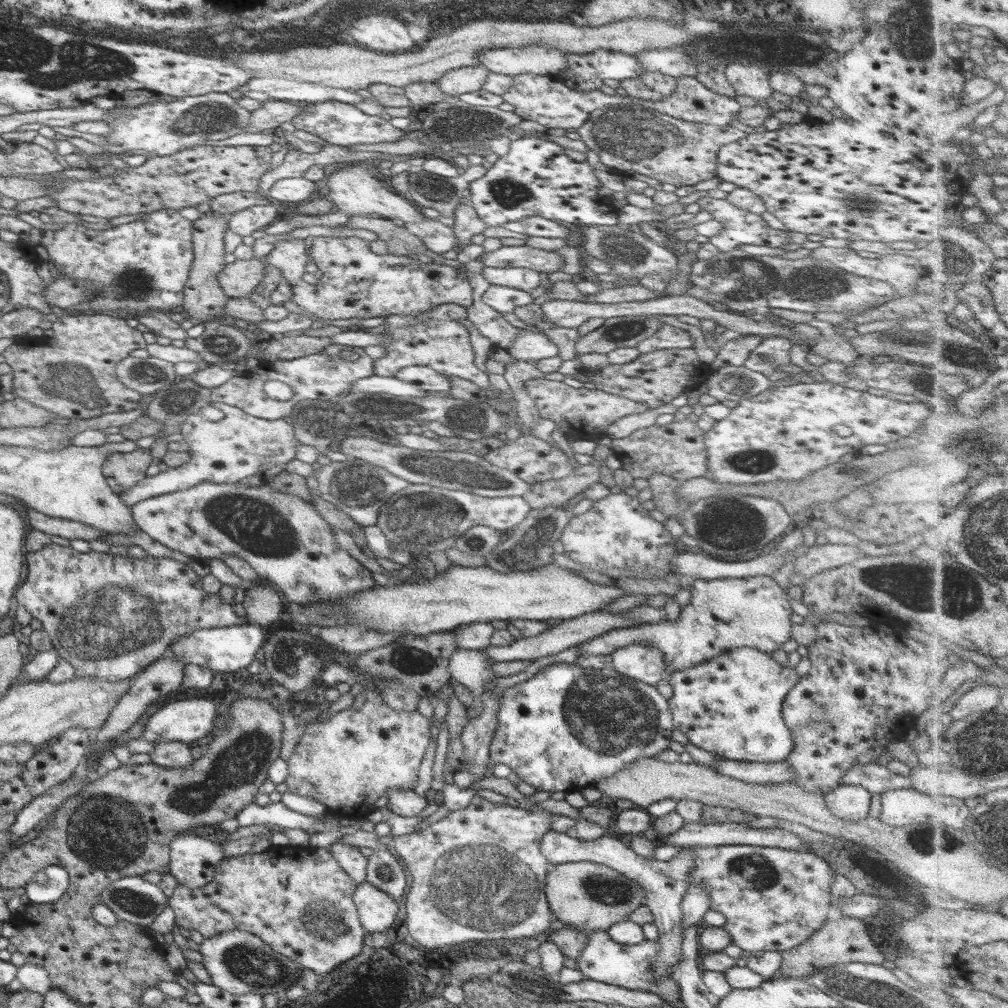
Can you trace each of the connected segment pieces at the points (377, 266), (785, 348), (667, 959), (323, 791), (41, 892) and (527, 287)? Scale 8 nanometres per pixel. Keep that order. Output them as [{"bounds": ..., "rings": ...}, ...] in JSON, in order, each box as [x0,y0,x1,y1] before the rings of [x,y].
[{"bounds":[290,238,472,322],"rings":[[[313,238],[308,257],[315,263],[323,276],[309,288],[292,292],[290,301],[306,315],[313,315],[315,319],[328,322],[330,320],[345,320],[350,318],[367,319],[387,317],[390,315],[416,316],[441,304],[455,304],[467,309],[472,304],[472,290],[463,273],[449,266],[442,266],[433,261],[431,264],[422,264],[413,256],[396,256],[385,253],[378,255],[370,251],[363,239],[355,238]]]},{"bounds":[744,336,793,377],"rings":[[[781,336],[763,337],[761,342],[753,348],[745,359],[744,370],[753,370],[766,377],[777,368],[790,364],[789,348],[793,342]]]},{"bounds":[539,829,692,983],"rings":[[[549,829],[539,840],[539,852],[550,867],[567,862],[587,862],[601,864],[620,873],[623,877],[633,880],[645,892],[643,904],[651,911],[653,924],[657,927],[658,938],[655,941],[655,960],[651,960],[651,981],[657,983],[663,977],[671,978],[673,967],[679,963],[681,956],[681,901],[689,885],[689,871],[692,856],[688,848],[681,847],[678,854],[667,861],[648,860],[637,856],[614,835],[599,836],[597,840],[577,840]]]},{"bounds":[285,690,444,820],"rings":[[[366,690],[363,705],[358,710],[352,706],[319,723],[306,726],[299,736],[297,745],[287,758],[287,773],[285,787],[287,791],[305,796],[323,804],[328,812],[337,818],[363,820],[377,805],[381,804],[387,790],[413,789],[417,781],[417,772],[425,749],[428,747],[431,736],[431,726],[440,730],[444,723],[439,723],[434,716],[424,718],[419,712],[396,712],[388,708],[377,692]]]},{"bounds":[23,865,69,904],"rings":[[[50,865],[42,871],[47,877],[46,882],[40,884],[33,878],[23,886],[23,890],[26,892],[25,896],[31,904],[55,902],[69,886],[68,874],[63,868]]]},{"bounds":[483,268,540,293],"rings":[[[484,268],[483,278],[492,286],[503,286],[525,293],[540,286],[539,273],[527,268]]]}]

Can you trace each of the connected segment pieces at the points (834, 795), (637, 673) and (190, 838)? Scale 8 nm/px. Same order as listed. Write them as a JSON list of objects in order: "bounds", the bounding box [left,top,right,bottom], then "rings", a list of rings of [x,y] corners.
[{"bounds":[823,785,871,820],"rings":[[[840,785],[823,795],[833,816],[843,820],[861,820],[869,812],[871,794],[863,786]]]},{"bounds":[610,644,664,686],"rings":[[[627,644],[610,654],[610,666],[615,672],[654,686],[664,677],[663,654],[647,644]]]},{"bounds":[169,834,224,888],"rings":[[[179,834],[174,836],[170,844],[169,873],[175,877],[178,884],[187,888],[199,888],[211,880],[214,869],[224,857],[221,846],[210,837],[203,838],[199,835]]]}]

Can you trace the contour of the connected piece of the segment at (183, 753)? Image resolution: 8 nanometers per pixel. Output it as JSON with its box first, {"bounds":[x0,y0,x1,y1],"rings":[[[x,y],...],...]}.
{"bounds":[149,739,194,769],"rings":[[[157,739],[149,757],[153,765],[165,769],[187,769],[194,762],[187,745]]]}

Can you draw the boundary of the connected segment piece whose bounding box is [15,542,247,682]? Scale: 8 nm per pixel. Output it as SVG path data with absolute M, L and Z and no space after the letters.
M48 542L37 552L27 553L26 559L27 568L22 576L23 584L19 585L19 592L15 594L16 602L31 614L31 618L41 622L41 628L47 632L51 646L57 653L57 656L71 664L73 670L75 670L74 676L77 678L99 678L107 682L117 682L131 678L135 673L143 670L144 667L169 650L169 645L177 637L183 636L191 630L247 625L245 617L237 617L233 613L232 606L223 601L218 594L209 594L203 590L201 577L195 574L187 563L181 563L170 558L151 557L150 555L145 555L142 558L133 558L129 554L114 555L110 552L89 551L81 553L71 549L69 545L60 546L51 542Z

